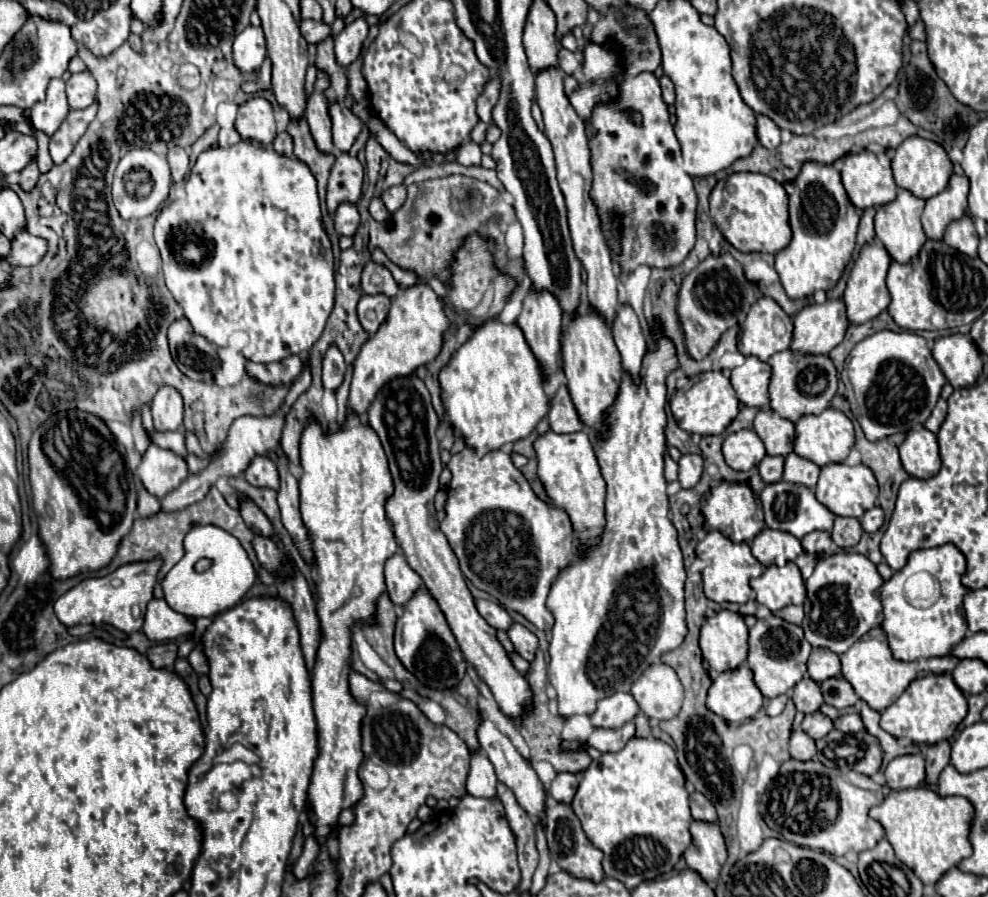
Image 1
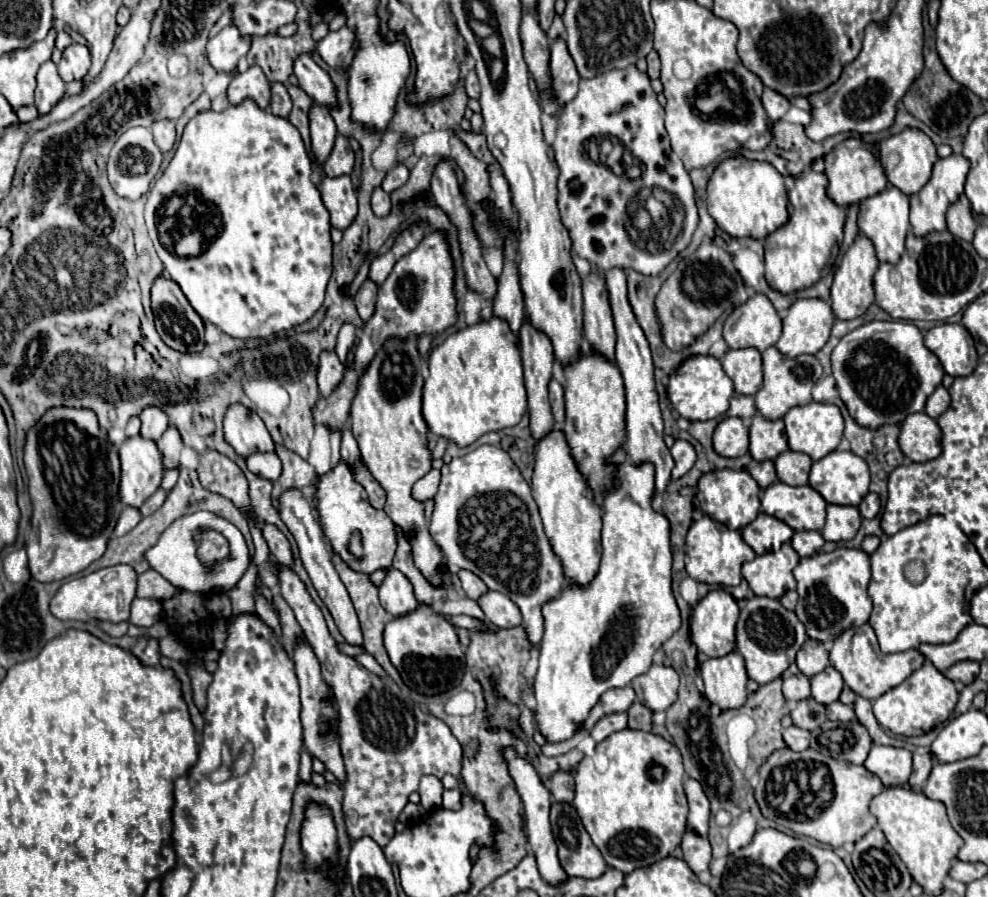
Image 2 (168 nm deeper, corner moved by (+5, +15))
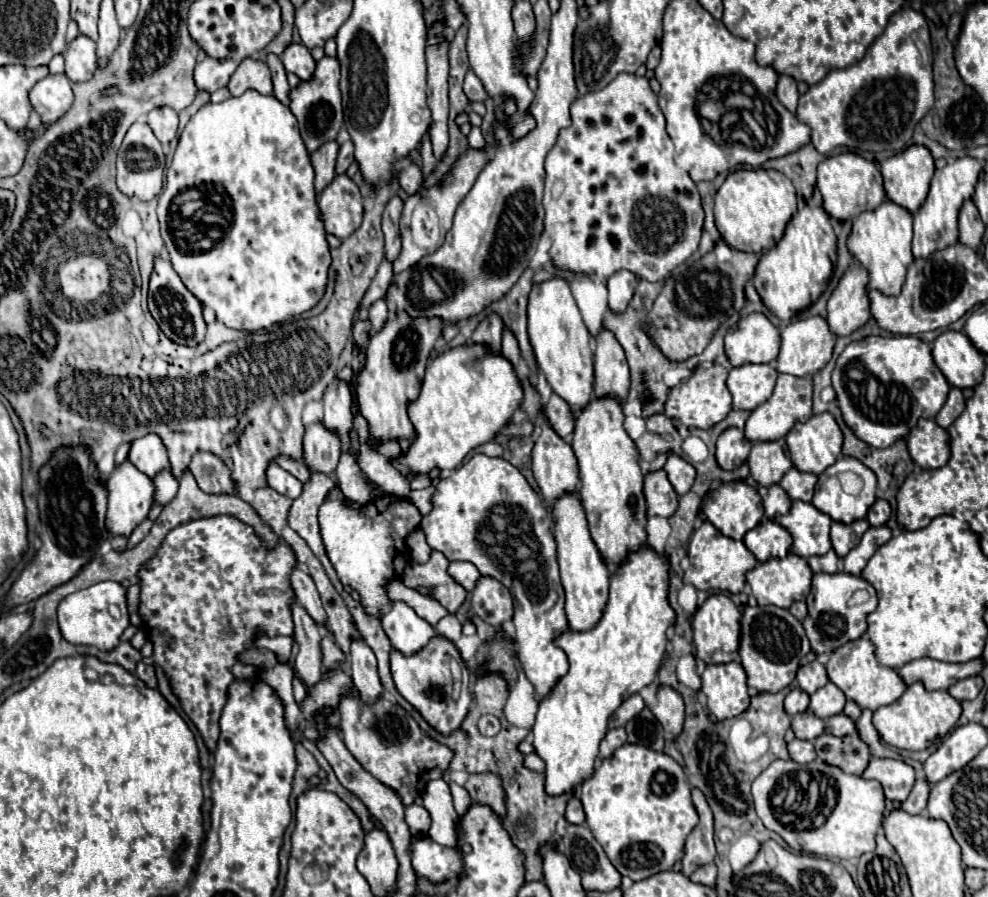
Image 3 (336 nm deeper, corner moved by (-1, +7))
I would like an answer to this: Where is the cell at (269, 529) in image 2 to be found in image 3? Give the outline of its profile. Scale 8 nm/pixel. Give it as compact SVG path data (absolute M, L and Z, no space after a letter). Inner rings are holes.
M295 568L293 574L291 574L291 584L293 584L293 590L295 590L297 602L303 604L303 608L307 610L307 614L319 626L327 628L327 614L323 612L323 606L321 606L321 600L319 600L319 592L317 592L311 576L303 574L299 568Z

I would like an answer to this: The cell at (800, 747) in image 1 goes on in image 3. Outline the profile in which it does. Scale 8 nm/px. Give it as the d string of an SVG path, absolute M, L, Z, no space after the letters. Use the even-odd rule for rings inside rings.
M795 738L793 742L789 742L789 756L791 756L791 760L801 762L801 764L803 762L813 762L817 758L813 742L799 740L799 738Z

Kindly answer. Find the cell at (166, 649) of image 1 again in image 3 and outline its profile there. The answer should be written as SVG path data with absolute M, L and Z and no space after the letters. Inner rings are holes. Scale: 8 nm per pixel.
M139 662L139 664L137 664L137 670L135 670L135 676L137 676L139 680L143 680L149 688L157 688L157 678L155 678L153 666L147 666L145 662Z

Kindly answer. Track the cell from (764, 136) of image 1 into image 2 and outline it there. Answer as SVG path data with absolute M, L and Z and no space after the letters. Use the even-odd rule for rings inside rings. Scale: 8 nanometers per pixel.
M765 88L765 90L763 90L763 94L761 94L761 104L763 104L763 108L765 108L765 112L767 112L767 118L769 118L771 122L777 122L777 120L787 112L787 108L791 106L787 98L783 98L781 94L777 94L777 92L771 90L771 88Z

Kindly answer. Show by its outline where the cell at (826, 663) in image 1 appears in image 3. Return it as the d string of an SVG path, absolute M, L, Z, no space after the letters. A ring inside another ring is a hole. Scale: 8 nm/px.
M809 662L809 664L805 664L805 666L801 666L799 668L799 672L797 672L797 682L799 682L799 688L801 690L805 690L807 694L813 694L815 690L819 690L819 688L823 688L827 682L829 682L829 678L827 678L827 670L825 670L825 666L821 664L821 662Z

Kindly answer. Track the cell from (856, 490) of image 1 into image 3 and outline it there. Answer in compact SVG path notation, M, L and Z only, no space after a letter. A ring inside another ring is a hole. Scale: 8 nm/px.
M841 456L831 468L827 468L823 474L819 474L819 482L817 482L815 496L813 496L813 506L819 508L821 512L825 512L827 516L831 516L835 522L851 524L851 522L867 516L867 510L877 500L875 488L877 488L877 476L865 464L861 464L859 460L855 460L851 456ZM847 470L855 472L865 482L865 488L859 496L849 496L843 492L821 492L823 484L829 478L833 478L841 472L847 472Z

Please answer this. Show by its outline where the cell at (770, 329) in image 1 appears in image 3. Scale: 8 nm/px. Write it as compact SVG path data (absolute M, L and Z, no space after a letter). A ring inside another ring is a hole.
M749 314L725 334L725 352L731 366L769 364L779 354L779 330L765 314Z

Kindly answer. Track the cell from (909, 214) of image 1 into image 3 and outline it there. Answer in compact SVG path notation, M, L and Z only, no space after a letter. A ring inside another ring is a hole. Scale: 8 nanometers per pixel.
M885 200L875 210L861 212L853 220L851 234L847 236L847 250L857 262L861 262L861 266L865 266L869 274L867 290L879 290L885 296L897 296L901 292L907 264L911 264L913 260L911 234L911 214L891 200Z

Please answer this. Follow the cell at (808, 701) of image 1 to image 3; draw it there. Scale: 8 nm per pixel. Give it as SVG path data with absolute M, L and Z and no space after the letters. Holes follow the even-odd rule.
M795 688L795 690L791 690L791 692L785 696L785 712L787 712L789 716L795 716L795 714L799 714L799 712L805 712L807 708L809 708L809 694L807 694L807 692Z

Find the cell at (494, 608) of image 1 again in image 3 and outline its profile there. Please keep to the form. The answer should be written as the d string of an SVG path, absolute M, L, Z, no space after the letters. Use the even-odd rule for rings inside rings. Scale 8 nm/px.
M449 562L449 568L447 568L449 576L455 578L467 592L471 592L479 580L479 570L473 566L473 564L467 564L467 562Z

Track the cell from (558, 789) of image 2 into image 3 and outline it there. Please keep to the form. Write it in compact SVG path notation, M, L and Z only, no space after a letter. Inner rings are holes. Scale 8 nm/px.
M573 796L573 798L569 800L569 804L567 804L567 814L565 814L565 818L567 818L569 824L583 824L583 822L585 822L583 806L581 806L581 802L579 802L575 796Z

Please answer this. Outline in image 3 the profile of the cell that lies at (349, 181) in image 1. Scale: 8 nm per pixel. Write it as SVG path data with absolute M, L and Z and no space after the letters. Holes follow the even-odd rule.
M347 140L339 146L339 156L337 156L337 168L335 172L337 174L345 174L345 170L351 166L353 162L353 142Z

